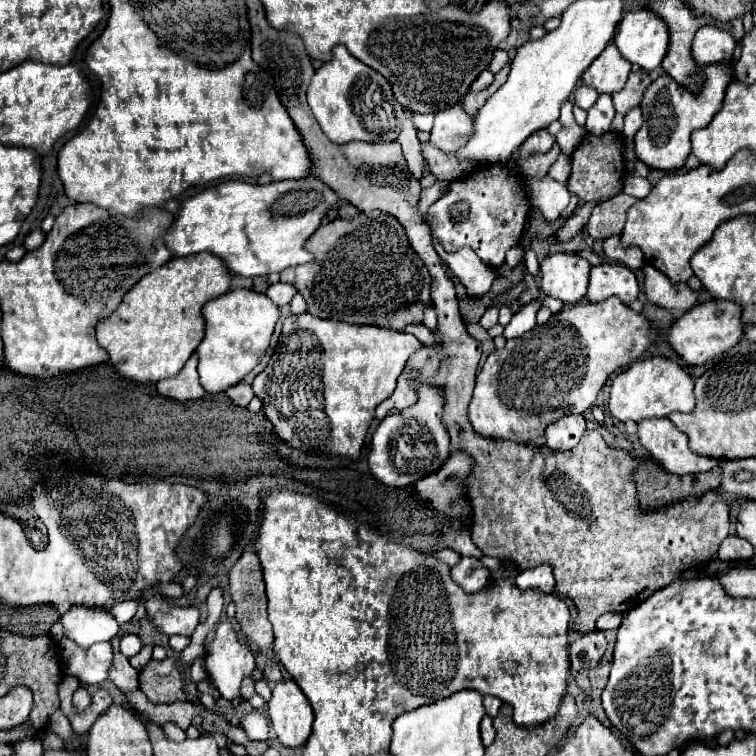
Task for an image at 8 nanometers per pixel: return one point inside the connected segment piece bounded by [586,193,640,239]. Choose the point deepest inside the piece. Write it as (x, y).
(608, 219)

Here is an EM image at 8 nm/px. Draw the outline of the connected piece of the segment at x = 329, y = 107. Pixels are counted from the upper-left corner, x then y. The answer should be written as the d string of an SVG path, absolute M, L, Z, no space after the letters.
M342 45L334 49L332 61L324 63L314 73L308 87L308 103L322 131L332 143L390 143L398 139L402 121L406 119L406 109L394 99L390 83L378 71L370 69L354 55L350 55Z

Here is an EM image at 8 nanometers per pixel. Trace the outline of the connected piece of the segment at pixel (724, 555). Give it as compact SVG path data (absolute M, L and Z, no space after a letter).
M728 535L722 545L720 545L720 551L718 551L718 557L722 561L746 561L754 555L754 547L742 539L742 537L736 537L736 535Z

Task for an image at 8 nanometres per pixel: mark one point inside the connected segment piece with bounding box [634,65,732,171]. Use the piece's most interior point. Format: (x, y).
(671, 113)

